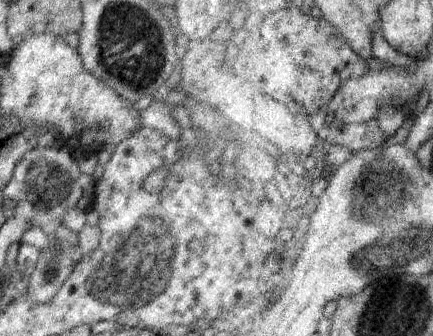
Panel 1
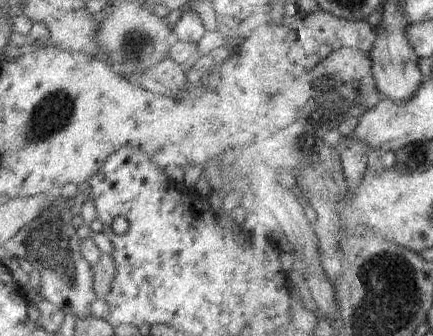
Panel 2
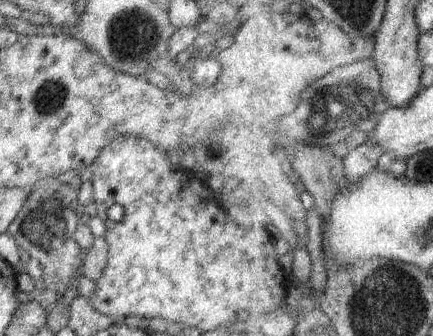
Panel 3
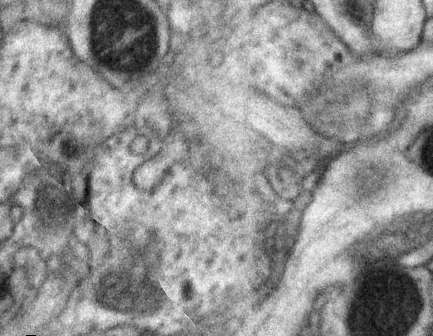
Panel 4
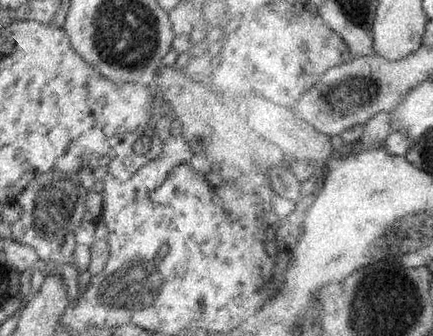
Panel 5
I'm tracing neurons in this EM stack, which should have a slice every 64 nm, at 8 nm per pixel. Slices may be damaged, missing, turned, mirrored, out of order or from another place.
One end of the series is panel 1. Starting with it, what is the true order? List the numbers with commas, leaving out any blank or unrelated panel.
1, 4, 5, 3, 2

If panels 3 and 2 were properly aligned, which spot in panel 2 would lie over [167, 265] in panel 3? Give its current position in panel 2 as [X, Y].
[170, 277]

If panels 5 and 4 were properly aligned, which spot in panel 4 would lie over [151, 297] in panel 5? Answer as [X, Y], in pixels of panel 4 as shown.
[153, 298]

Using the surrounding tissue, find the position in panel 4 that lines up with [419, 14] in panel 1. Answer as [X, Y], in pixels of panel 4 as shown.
[411, 7]

